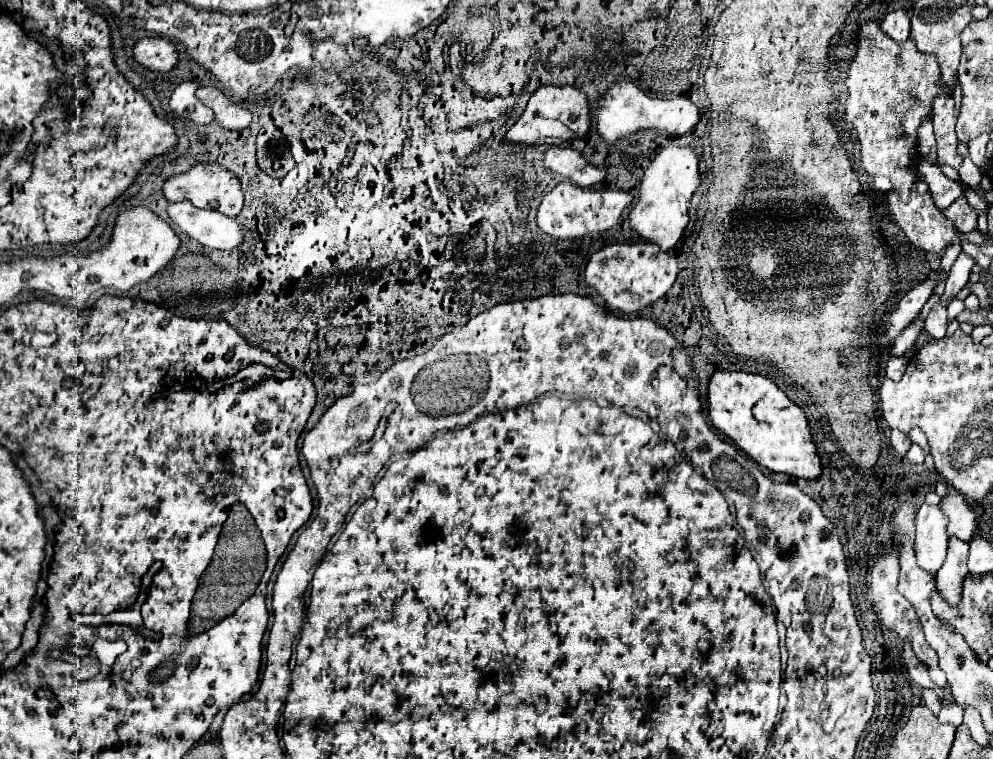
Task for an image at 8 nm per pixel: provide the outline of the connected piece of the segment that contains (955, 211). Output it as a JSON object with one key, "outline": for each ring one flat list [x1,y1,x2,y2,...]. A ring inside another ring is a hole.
{"outline":[[957,198,949,208,943,210,943,214,951,218,955,222,955,228,963,234,977,230,977,212,969,206,967,198]]}

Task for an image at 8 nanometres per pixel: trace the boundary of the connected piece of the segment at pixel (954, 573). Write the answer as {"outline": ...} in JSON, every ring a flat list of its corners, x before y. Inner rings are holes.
{"outline":[[951,536,947,560,937,572,937,592,951,606,959,604,961,592,963,592,963,578,969,572,967,570,967,552,969,552,969,544]]}

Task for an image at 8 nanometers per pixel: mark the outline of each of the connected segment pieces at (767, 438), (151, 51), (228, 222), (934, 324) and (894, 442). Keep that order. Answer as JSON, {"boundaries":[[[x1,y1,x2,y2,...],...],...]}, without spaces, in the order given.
{"boundaries":[[[725,370,713,372,707,402,707,418,711,424,761,466,797,478,817,478,821,474,821,462,809,434,807,418,801,408,765,376]],[[141,38,133,46,133,58,149,70,169,72,177,62,177,50,165,38]],[[169,202,167,214,183,234,207,248,233,250,243,242,239,224,215,210,199,210,191,202]],[[935,304,925,320,925,330,935,338,943,338,947,330,947,310,941,304]],[[891,430,891,448,899,454,899,456,905,456,905,452,909,450,911,446,911,440,907,438,907,434,899,432,899,430]]]}

